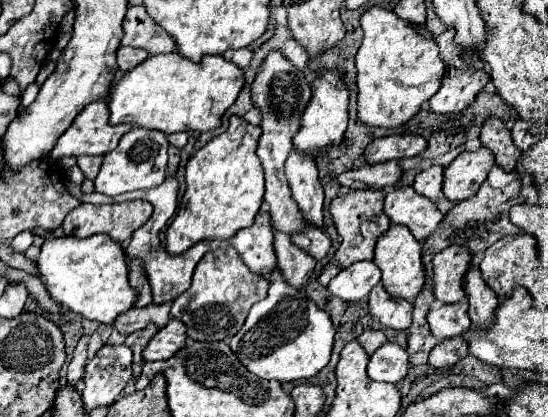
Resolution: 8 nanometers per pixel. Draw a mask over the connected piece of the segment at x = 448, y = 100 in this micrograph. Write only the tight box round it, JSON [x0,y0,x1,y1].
[429,28,491,114]

